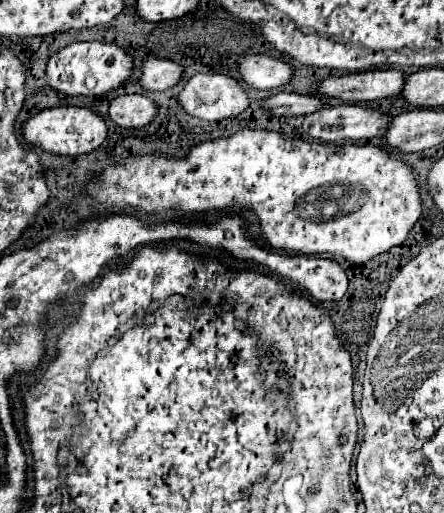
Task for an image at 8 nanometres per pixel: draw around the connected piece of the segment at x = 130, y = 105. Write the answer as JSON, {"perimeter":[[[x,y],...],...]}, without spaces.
{"perimeter":[[[121,95],[109,101],[109,119],[119,127],[143,127],[155,117],[155,103],[145,95]]]}

